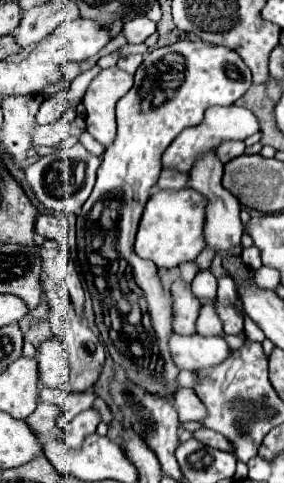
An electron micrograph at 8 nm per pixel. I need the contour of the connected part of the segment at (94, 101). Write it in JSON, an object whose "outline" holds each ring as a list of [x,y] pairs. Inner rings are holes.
{"outline":[[[118,67],[100,71],[88,85],[82,105],[86,107],[86,131],[104,147],[116,139],[116,101],[132,89],[134,77]]]}

